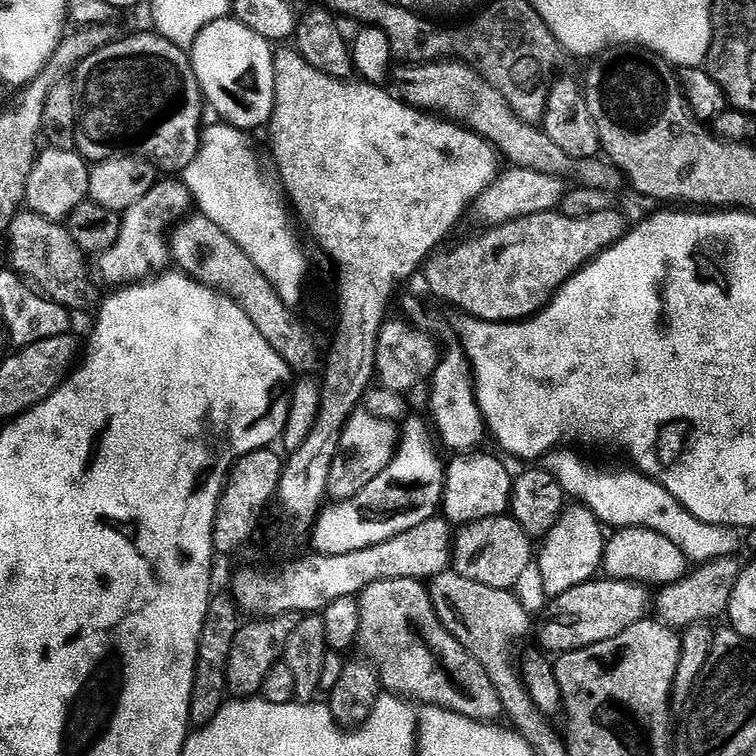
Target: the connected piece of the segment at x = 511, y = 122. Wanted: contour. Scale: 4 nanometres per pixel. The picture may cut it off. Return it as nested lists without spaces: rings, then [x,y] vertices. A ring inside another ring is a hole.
[[[429,62],[426,64],[414,64],[411,66],[400,66],[396,72],[396,88],[401,100],[405,104],[410,104],[414,108],[419,108],[429,114],[443,114],[449,121],[461,126],[467,126],[471,131],[477,132],[483,140],[487,140],[501,157],[508,159],[509,165],[526,170],[538,170],[538,174],[550,174],[567,178],[573,176],[585,188],[602,190],[609,194],[615,194],[620,187],[626,184],[623,172],[615,164],[604,158],[594,160],[575,160],[572,156],[562,150],[562,146],[557,146],[544,132],[543,127],[528,124],[516,115],[511,104],[505,100],[504,95],[495,83],[489,82],[475,68],[459,62]]]

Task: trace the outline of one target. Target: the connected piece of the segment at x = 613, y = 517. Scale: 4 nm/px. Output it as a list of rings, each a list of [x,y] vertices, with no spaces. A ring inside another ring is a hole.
[[[556,450],[547,457],[546,468],[555,476],[556,480],[562,486],[565,497],[574,499],[583,507],[588,508],[600,520],[601,524],[612,530],[621,528],[645,528],[646,530],[654,530],[658,534],[662,534],[666,538],[670,538],[670,542],[674,542],[674,546],[678,546],[678,550],[682,550],[682,554],[687,556],[693,565],[708,564],[712,560],[727,560],[735,557],[736,551],[742,548],[742,540],[738,537],[737,529],[724,528],[720,524],[711,524],[710,522],[702,522],[698,518],[694,518],[694,514],[690,514],[690,510],[686,510],[676,501],[674,494],[670,494],[656,480],[651,480],[649,476],[645,476],[639,470],[631,470],[632,472],[612,473],[599,472],[596,468],[591,468],[582,457],[576,452],[564,452],[565,450]]]

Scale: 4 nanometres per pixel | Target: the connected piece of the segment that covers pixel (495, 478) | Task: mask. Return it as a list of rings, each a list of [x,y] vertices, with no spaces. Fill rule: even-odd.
[[[483,450],[469,451],[467,454],[453,455],[453,460],[448,464],[448,473],[442,476],[442,516],[453,526],[473,524],[482,518],[502,516],[509,511],[512,503],[513,473],[508,473],[508,468],[496,456],[487,456]]]

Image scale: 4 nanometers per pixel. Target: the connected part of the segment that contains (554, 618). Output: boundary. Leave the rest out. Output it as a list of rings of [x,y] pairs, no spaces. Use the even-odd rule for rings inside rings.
[[[593,578],[582,586],[574,586],[574,590],[566,590],[566,594],[555,597],[551,601],[552,609],[544,621],[539,621],[539,647],[545,653],[563,654],[594,646],[598,642],[606,642],[610,638],[618,638],[622,630],[630,630],[642,619],[645,619],[650,608],[650,596],[646,593],[645,585],[632,584],[628,580],[611,578]]]

